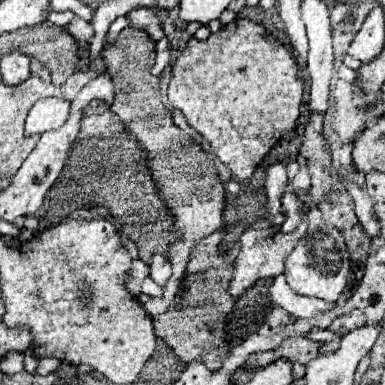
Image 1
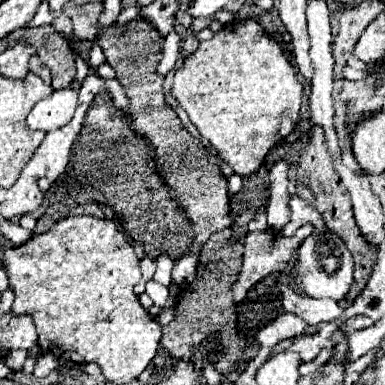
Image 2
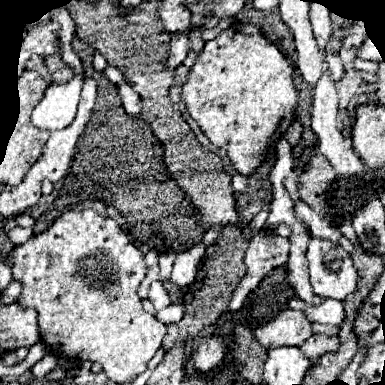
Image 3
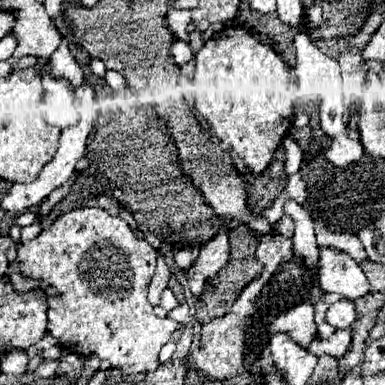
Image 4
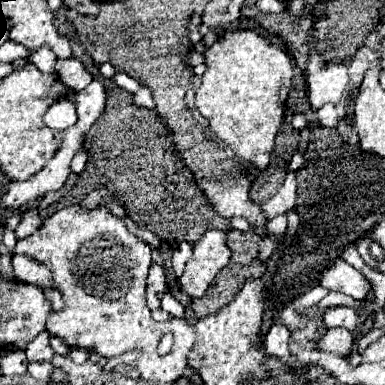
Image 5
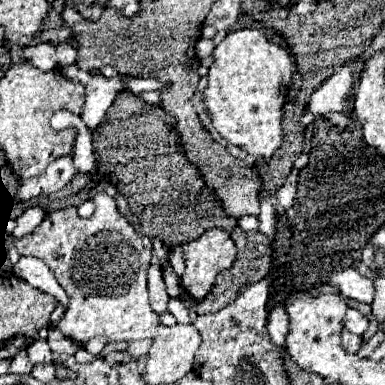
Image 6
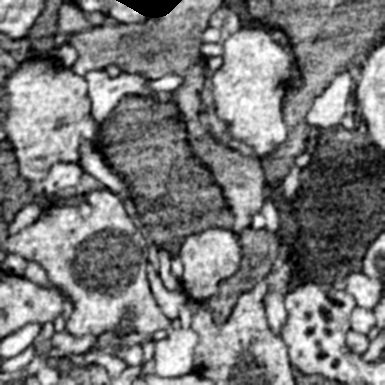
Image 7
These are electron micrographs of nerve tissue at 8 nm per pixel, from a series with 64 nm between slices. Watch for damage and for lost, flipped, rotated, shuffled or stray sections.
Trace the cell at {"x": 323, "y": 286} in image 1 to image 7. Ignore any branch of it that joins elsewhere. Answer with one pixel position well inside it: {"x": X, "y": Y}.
{"x": 367, "y": 292}

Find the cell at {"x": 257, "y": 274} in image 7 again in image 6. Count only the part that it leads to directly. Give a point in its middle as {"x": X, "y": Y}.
{"x": 254, "y": 251}

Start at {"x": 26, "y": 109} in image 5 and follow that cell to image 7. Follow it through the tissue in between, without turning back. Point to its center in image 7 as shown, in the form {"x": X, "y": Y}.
{"x": 41, "y": 94}

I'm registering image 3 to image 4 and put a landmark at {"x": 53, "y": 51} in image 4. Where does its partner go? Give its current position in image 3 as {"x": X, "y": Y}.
{"x": 59, "y": 51}

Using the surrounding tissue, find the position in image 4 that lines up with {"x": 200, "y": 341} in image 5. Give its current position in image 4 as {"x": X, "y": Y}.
{"x": 206, "y": 341}

